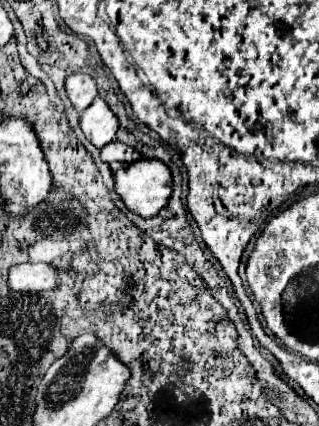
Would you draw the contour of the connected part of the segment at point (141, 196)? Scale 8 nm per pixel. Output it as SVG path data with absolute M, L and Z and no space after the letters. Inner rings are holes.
M147 158L131 162L115 172L115 192L127 210L141 218L153 218L169 200L169 168L159 160Z

